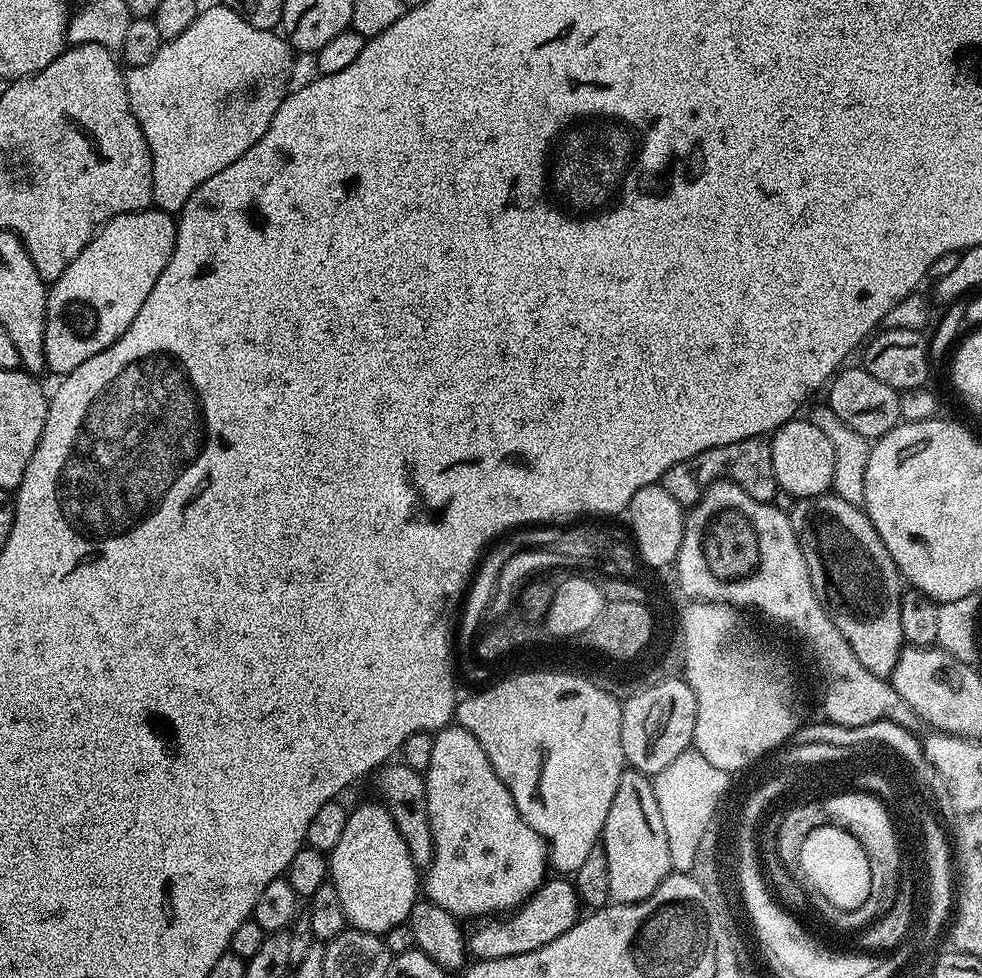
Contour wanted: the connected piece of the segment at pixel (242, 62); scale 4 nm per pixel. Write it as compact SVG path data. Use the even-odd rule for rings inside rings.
M216 2L213 8L205 7L197 16L196 21L182 34L178 34L178 38L174 42L161 46L158 54L149 64L127 69L124 81L128 87L128 101L138 126L142 126L142 134L150 146L152 155L152 204L155 207L159 208L161 212L178 214L184 209L186 198L190 198L190 194L194 194L194 190L200 188L202 182L206 182L206 178L214 178L214 174L218 174L222 170L226 170L226 166L238 162L242 158L242 154L246 154L246 150L250 150L250 146L254 146L254 142L258 142L262 138L262 134L266 134L278 106L285 98L284 75L292 68L292 56L294 57L293 49L283 35L277 34L270 28L250 26L250 22L243 20L237 12L227 8L223 2ZM244 84L257 84L257 88L246 89L244 97L239 100L236 92L242 91Z

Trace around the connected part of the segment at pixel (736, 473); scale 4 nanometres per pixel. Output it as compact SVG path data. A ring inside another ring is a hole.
M751 436L742 438L742 442L730 442L711 448L708 452L694 454L694 458L686 462L678 462L678 466L670 466L670 470L666 470L666 474L658 482L664 487L666 494L670 494L670 498L674 498L681 508L687 510L698 503L700 495L718 480L734 481L742 486L742 490L746 490L746 494L750 494L750 498L775 501L778 489L774 478L771 443L759 436Z

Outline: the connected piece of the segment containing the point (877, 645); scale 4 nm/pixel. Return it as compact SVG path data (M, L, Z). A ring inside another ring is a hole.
M834 494L797 499L795 504L800 516L792 516L794 534L798 538L798 546L802 546L802 554L806 554L806 570L810 570L810 582L814 586L814 594L818 594L818 602L822 602L826 614L830 614L834 626L842 630L842 638L846 638L850 650L854 650L854 658L858 658L858 662L862 662L870 674L891 677L904 644L900 626L904 588L901 574L890 558L878 530L874 530L863 507L853 506L846 502L846 498L838 498Z

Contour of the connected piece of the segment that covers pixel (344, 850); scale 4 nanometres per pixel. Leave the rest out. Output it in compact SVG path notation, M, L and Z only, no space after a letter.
M375 803L360 804L349 811L346 830L342 830L338 846L328 856L328 874L349 925L363 932L383 934L407 921L422 884L390 810L383 803Z

